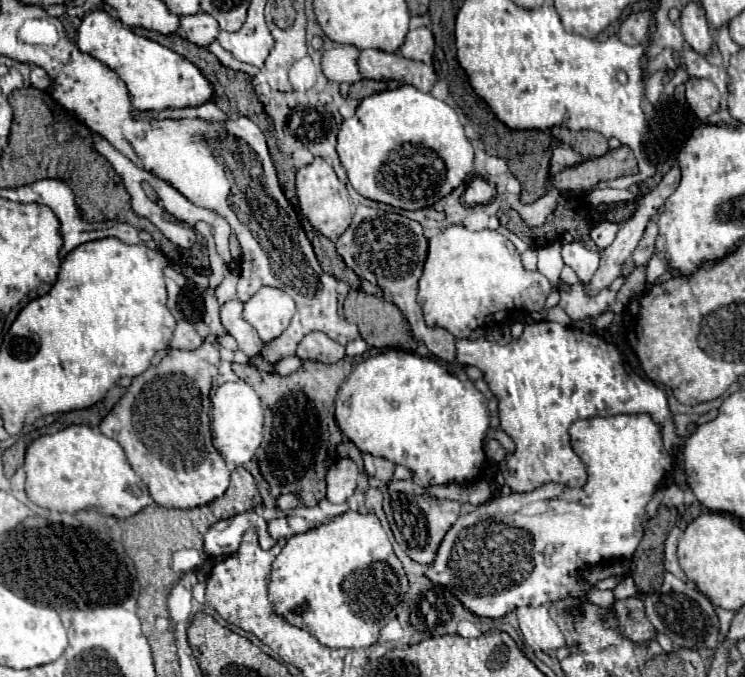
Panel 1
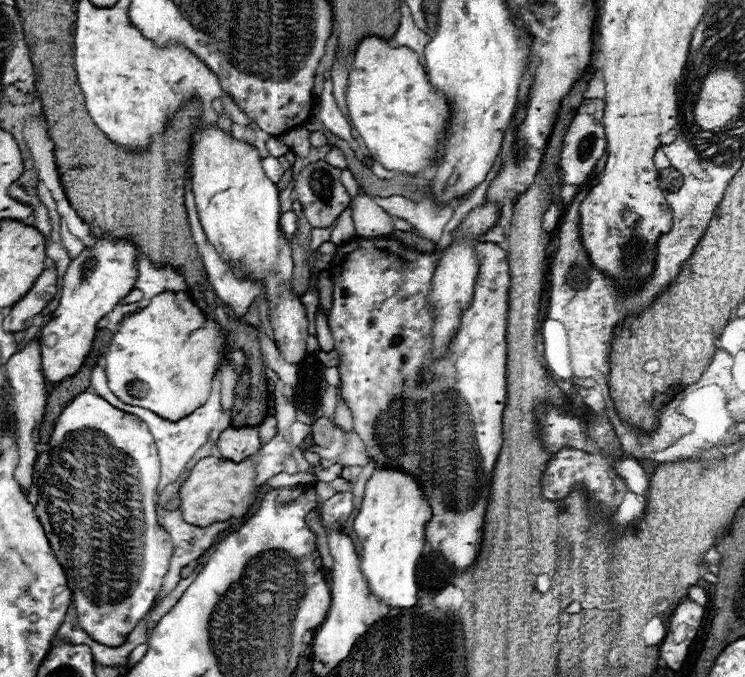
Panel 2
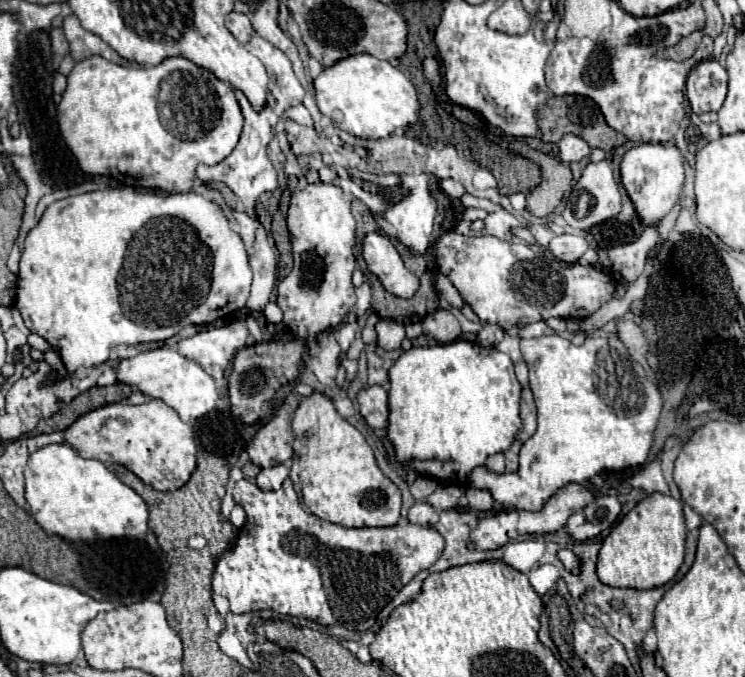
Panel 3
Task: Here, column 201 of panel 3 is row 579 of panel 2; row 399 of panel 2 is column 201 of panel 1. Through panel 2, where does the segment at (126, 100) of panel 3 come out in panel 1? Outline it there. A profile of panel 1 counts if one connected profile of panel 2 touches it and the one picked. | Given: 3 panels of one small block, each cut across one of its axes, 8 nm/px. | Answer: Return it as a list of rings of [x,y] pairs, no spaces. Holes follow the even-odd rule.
[[[92,10],[84,16],[78,28],[78,48],[114,72],[126,82],[132,106],[136,110],[164,110],[164,108],[184,108],[198,106],[212,98],[210,82],[200,74],[200,70],[188,62],[184,56],[152,42],[144,36],[134,34],[122,22],[106,14],[106,10]]]

